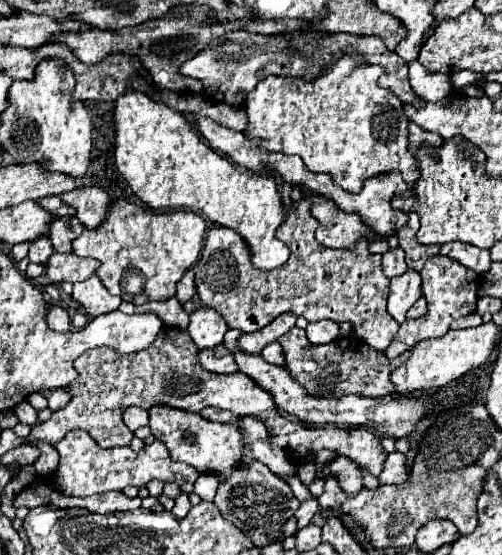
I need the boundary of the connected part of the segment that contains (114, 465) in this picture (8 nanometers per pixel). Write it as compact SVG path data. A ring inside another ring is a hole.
M72 430L68 432L54 448L60 452L60 464L54 472L54 484L56 490L64 496L78 496L86 498L96 492L108 492L108 490L124 490L126 486L142 488L150 480L162 480L162 482L176 482L182 492L190 494L192 486L198 478L198 470L174 462L168 454L168 448L154 440L152 444L146 444L140 452L134 452L130 446L114 446L114 448L102 448L98 442L94 442L88 432Z

